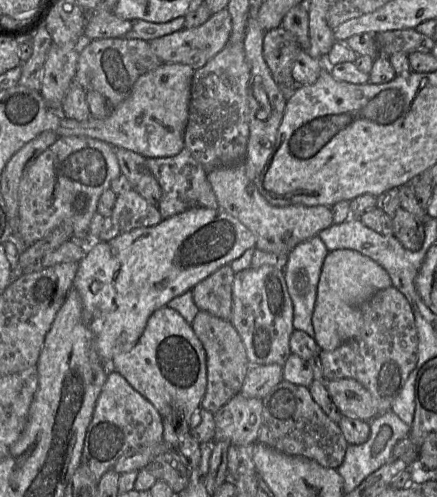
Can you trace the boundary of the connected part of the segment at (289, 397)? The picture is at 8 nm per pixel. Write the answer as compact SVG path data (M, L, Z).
M282 380L262 401L259 443L291 456L314 460L323 467L337 469L342 464L349 443L338 424L326 415L306 386Z

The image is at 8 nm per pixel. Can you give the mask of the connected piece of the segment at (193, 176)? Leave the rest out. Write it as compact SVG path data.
M186 147L175 156L147 158L147 164L162 190L157 208L163 219L196 207L219 208L215 193L207 179L207 170L192 156Z

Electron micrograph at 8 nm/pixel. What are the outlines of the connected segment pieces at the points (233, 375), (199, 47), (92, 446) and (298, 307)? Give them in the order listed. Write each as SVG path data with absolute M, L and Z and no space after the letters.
M199 311L191 327L206 354L207 386L201 407L214 414L240 392L250 363L241 337L230 321Z
M226 9L220 10L202 25L181 29L171 34L155 38L150 42L153 53L165 63L181 63L191 66L194 70L203 67L210 59L222 51L227 45L232 32L232 20Z
M109 371L95 404L91 422L87 428L81 467L96 481L128 451L158 444L164 441L163 419L156 408L134 390L124 377Z
M314 236L298 244L288 254L287 263L284 269L284 278L288 292L293 302L293 326L314 338L312 315L317 298L317 288L320 279L321 269L325 257L329 253L325 243L319 236Z

